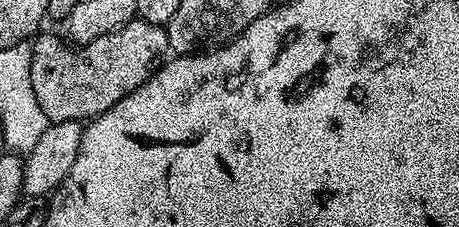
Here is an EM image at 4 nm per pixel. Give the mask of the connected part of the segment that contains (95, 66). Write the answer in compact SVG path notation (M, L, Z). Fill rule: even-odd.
M137 16L129 24L105 36L97 36L97 40L84 46L68 44L55 34L42 34L30 43L31 83L33 96L37 96L37 104L41 104L41 112L45 112L48 123L83 122L105 113L113 108L113 104L117 104L117 100L129 96L129 92L141 88L145 80L152 78L169 54L166 29L157 24L149 24Z

